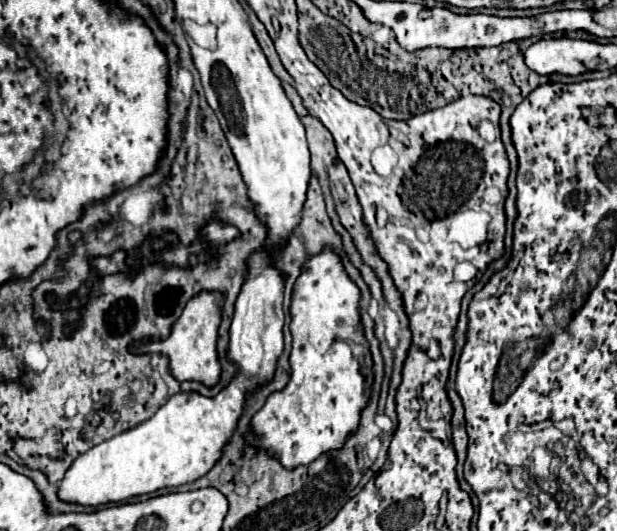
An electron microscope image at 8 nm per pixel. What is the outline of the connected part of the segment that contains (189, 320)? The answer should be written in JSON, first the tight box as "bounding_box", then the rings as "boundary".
{"bounding_box":[130,292,224,386],"boundary":[[[198,292],[198,296],[190,298],[190,304],[186,304],[182,316],[174,322],[174,328],[170,330],[170,336],[166,340],[134,340],[130,344],[130,352],[136,356],[142,354],[164,354],[168,358],[170,374],[178,380],[196,380],[204,386],[216,386],[220,382],[220,360],[218,360],[218,328],[222,322],[222,304],[224,296],[222,292]]]}

